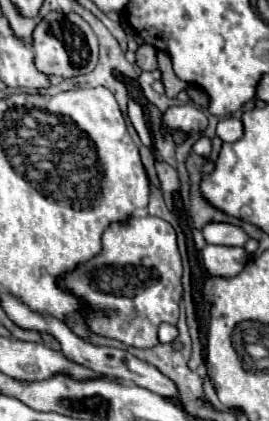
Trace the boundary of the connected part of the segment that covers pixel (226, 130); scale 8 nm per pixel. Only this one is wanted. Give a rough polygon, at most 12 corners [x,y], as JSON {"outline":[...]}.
{"outline":[[237,117],[221,119],[217,137],[237,141],[243,137],[243,123]]}

